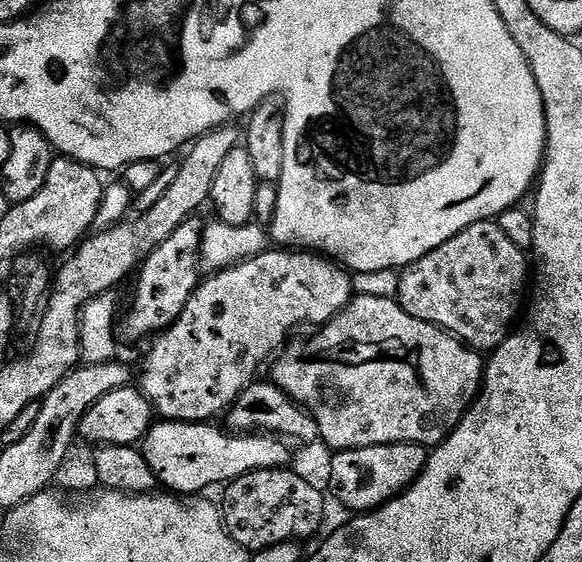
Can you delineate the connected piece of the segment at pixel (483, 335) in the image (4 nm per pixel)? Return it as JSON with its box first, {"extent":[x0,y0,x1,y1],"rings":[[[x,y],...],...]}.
{"extent":[397,220,529,351],"rings":[[[494,220],[479,221],[476,225],[471,225],[465,231],[458,233],[453,239],[449,239],[445,243],[441,243],[441,247],[437,247],[433,251],[429,251],[429,255],[425,255],[421,259],[417,259],[411,265],[403,266],[399,273],[399,296],[397,298],[399,305],[413,319],[421,319],[430,325],[436,325],[438,329],[446,329],[448,333],[460,338],[465,345],[470,345],[476,351],[493,351],[501,344],[506,337],[516,328],[517,322],[521,317],[521,310],[525,305],[525,297],[523,301],[523,292],[529,289],[529,257],[524,250],[517,247],[516,244],[509,239],[508,235],[501,229],[499,224]]]}

